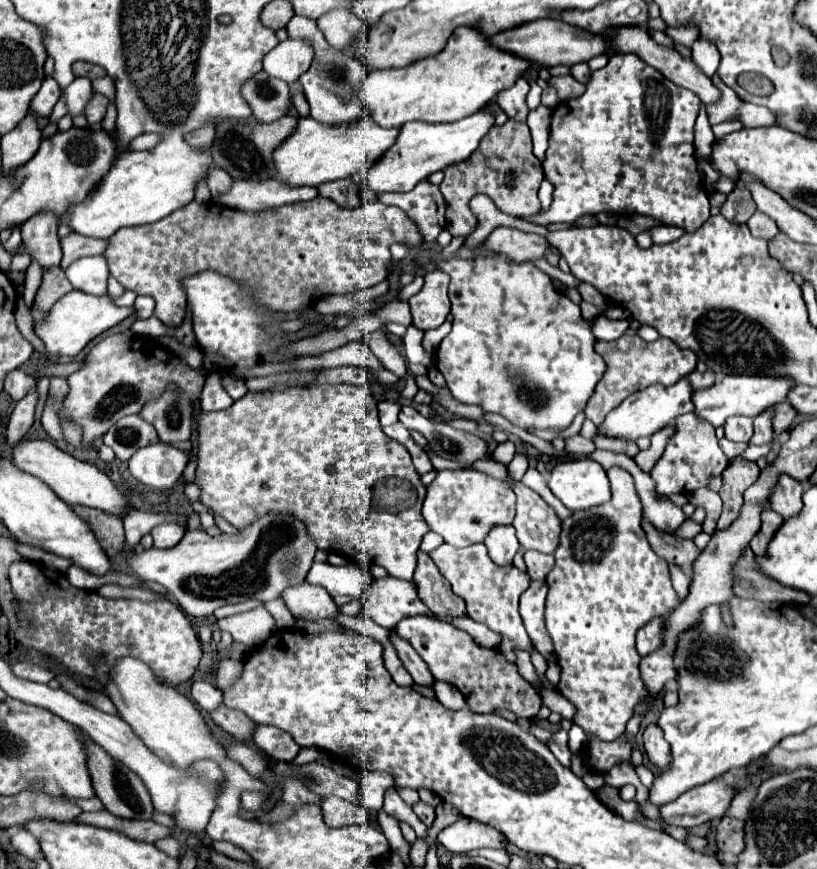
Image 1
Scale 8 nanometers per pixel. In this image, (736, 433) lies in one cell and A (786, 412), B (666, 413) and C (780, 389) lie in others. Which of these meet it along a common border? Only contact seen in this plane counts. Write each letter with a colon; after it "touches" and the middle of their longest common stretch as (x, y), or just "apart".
A: apart
B: apart
C: touches (737, 415)

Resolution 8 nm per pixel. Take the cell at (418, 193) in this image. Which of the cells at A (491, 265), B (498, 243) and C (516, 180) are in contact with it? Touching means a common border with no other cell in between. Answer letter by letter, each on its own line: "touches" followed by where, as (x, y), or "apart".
A: apart
B: apart
C: touches (444, 203)

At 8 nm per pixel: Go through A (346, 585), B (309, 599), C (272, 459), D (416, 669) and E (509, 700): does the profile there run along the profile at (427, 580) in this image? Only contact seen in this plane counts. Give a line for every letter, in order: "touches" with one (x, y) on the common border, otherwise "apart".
A: apart
B: apart
C: touches (415, 565)
D: apart
E: touches (440, 620)

